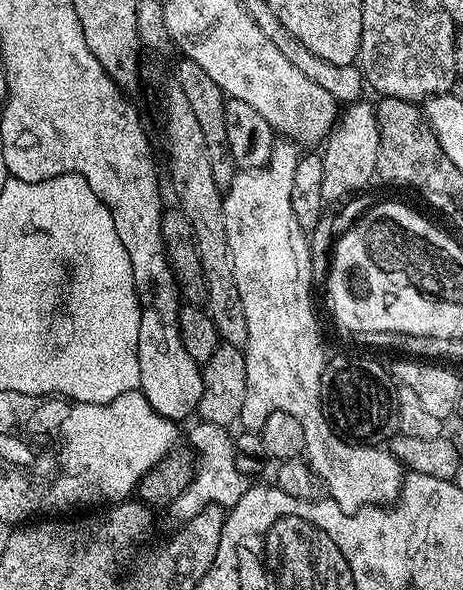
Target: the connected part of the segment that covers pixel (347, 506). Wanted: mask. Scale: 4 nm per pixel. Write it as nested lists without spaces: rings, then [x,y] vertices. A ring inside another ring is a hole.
[[[293,143],[274,144],[273,154],[269,164],[262,169],[247,169],[234,172],[233,181],[223,193],[223,215],[225,216],[225,226],[227,227],[227,247],[229,256],[233,258],[233,270],[235,271],[235,287],[239,287],[239,299],[243,303],[243,315],[247,315],[247,343],[243,346],[246,359],[246,394],[243,400],[242,413],[239,425],[245,431],[260,431],[263,423],[267,423],[267,415],[271,411],[287,411],[287,415],[295,415],[303,427],[303,439],[305,440],[304,460],[308,461],[314,471],[325,480],[326,494],[345,513],[360,513],[370,507],[385,507],[390,504],[400,494],[403,484],[403,466],[400,461],[396,461],[388,448],[378,447],[373,443],[350,443],[342,437],[325,415],[325,407],[321,404],[321,376],[325,370],[327,352],[325,345],[321,342],[321,329],[317,326],[317,317],[313,314],[313,257],[309,254],[309,245],[305,242],[306,230],[299,227],[299,221],[295,219],[295,211],[291,207],[291,183],[295,179],[295,167],[299,160],[298,146]]]

